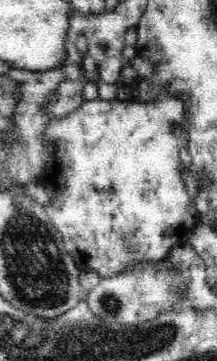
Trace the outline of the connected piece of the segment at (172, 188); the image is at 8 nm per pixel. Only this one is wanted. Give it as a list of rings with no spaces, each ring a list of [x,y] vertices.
[[[167,94],[154,96],[150,101],[124,101],[118,99],[104,101],[98,97],[92,100],[85,99],[76,111],[72,111],[65,118],[52,119],[45,127],[41,135],[46,153],[45,167],[44,171],[37,177],[36,182],[42,185],[49,195],[50,202],[44,206],[46,215],[50,218],[52,226],[60,232],[66,250],[74,258],[76,266],[81,272],[96,271],[101,279],[110,278],[124,272],[124,269],[132,261],[164,260],[173,248],[186,244],[195,227],[201,223],[199,212],[194,206],[189,191],[186,189],[186,184],[182,179],[184,165],[180,159],[178,137],[174,136],[174,128],[172,128],[174,123],[184,123],[185,116],[182,100]]]

